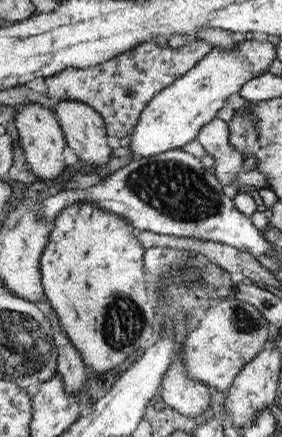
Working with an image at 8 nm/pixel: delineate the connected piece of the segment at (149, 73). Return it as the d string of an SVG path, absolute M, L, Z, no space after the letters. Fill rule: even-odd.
M203 40L183 44L181 48L171 48L169 45L162 47L155 42L144 41L105 63L85 69L68 67L51 75L46 79L47 97L55 102L85 103L102 115L107 135L127 137L133 134L142 112L155 95L193 70L211 50L212 47Z

